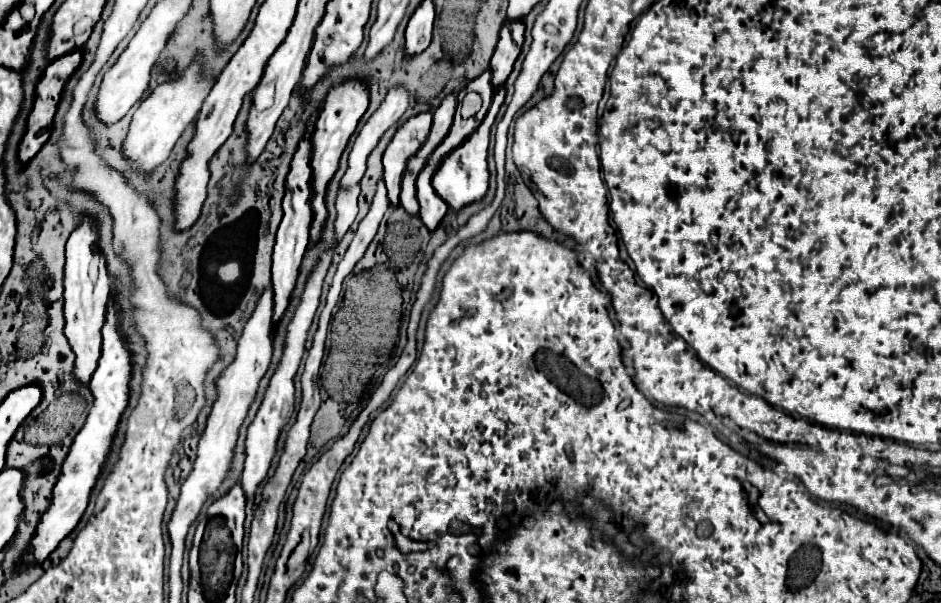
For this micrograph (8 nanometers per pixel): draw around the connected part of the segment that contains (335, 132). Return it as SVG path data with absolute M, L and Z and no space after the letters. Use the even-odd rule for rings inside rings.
M347 82L339 88L333 88L327 94L327 102L323 112L319 114L317 122L315 122L315 132L311 136L311 168L313 168L313 198L311 198L311 208L313 208L313 222L311 222L311 240L319 242L321 234L323 234L323 226L327 222L327 204L325 204L325 194L327 194L327 186L333 178L333 174L339 168L339 158L351 138L351 134L355 132L359 118L365 114L369 104L369 94L363 82Z

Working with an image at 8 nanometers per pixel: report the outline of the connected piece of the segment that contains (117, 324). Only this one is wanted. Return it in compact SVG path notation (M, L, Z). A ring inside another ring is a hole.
M111 296L107 304L107 314L105 314L105 324L103 324L103 350L101 358L97 364L97 370L91 378L91 392L95 394L95 406L91 408L91 414L87 416L87 422L79 430L79 434L73 440L73 446L67 454L67 462L63 462L63 474L59 476L59 482L55 484L55 494L53 494L53 504L49 506L47 514L43 514L43 520L39 522L39 534L31 540L31 554L23 558L19 570L43 562L55 548L57 544L79 524L87 504L91 490L101 476L103 464L107 462L107 456L111 452L121 416L129 404L129 384L131 384L131 374L133 374L133 354L129 350L127 338L121 332L121 308L115 296Z

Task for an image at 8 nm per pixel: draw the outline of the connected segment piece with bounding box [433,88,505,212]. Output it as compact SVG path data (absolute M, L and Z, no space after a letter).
M499 88L493 96L493 104L491 110L487 112L487 116L483 118L479 130L475 130L475 134L471 134L471 138L467 138L467 142L463 142L463 146L459 146L457 150L453 150L437 168L435 176L433 176L433 188L435 192L455 210L459 212L461 208L479 202L489 188L489 164L487 164L487 150L489 150L489 134L491 134L491 126L499 114L499 108L505 100L505 88Z

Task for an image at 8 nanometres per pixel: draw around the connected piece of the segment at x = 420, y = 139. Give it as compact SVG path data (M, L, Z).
M431 112L419 114L409 118L389 142L383 154L383 168L385 168L385 184L389 192L391 206L399 206L399 190L401 190L401 176L407 168L407 160L419 152L431 132Z

